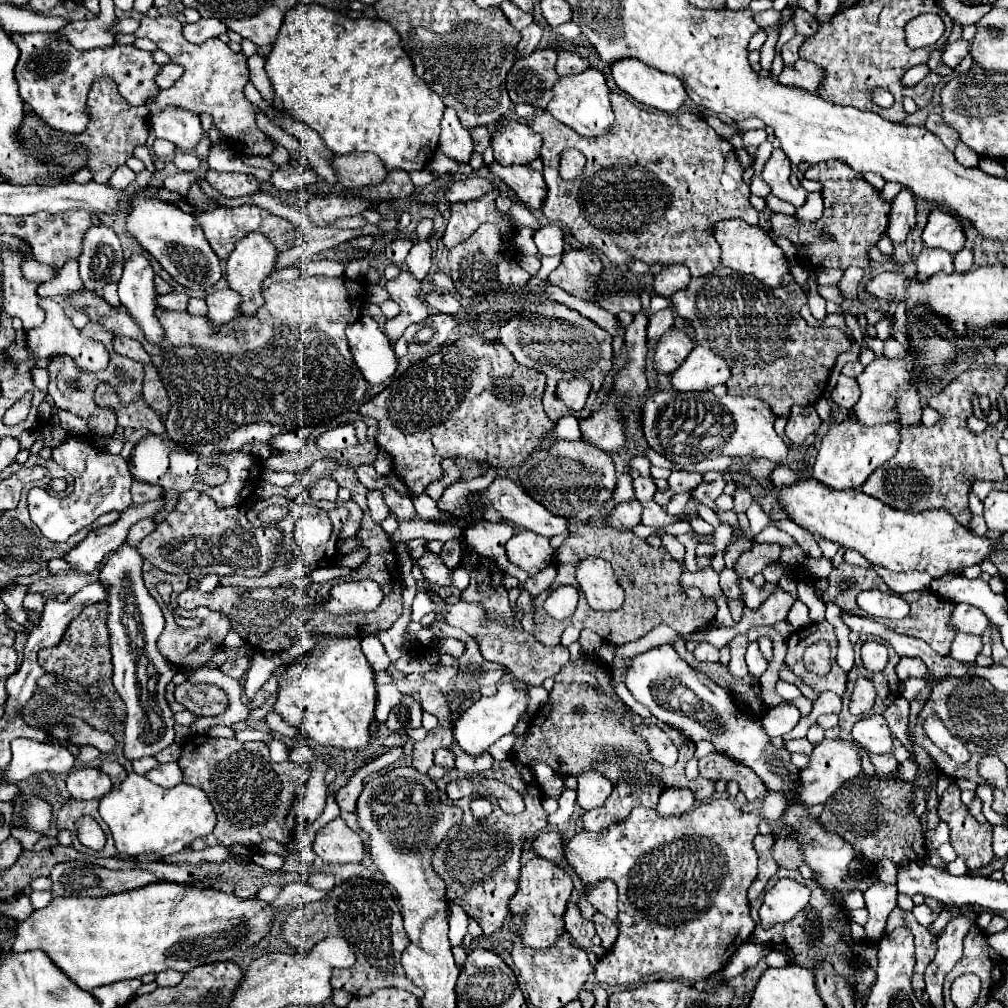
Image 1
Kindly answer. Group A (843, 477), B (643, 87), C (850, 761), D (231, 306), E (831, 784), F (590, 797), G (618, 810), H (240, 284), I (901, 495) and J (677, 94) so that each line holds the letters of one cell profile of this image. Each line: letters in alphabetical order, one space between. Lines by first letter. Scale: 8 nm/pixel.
A
B J
C E
D
F
G
H
I

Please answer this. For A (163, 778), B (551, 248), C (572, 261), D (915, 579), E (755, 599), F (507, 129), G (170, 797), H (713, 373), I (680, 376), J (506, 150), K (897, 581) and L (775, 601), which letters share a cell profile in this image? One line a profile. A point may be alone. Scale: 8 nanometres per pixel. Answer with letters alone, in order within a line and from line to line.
A
B
C
D K
E
F J
G
H I
L

